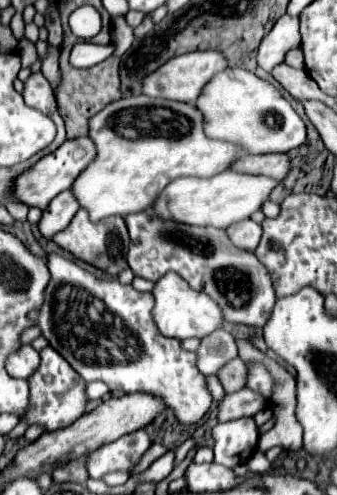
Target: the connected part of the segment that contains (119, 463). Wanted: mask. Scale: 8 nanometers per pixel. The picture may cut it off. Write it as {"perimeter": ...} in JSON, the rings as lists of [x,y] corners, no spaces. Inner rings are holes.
{"perimeter":[[[144,429],[130,433],[126,437],[120,437],[118,441],[106,443],[100,449],[86,453],[86,469],[92,479],[100,479],[110,471],[130,471],[130,467],[140,461],[150,445],[150,435]]]}

